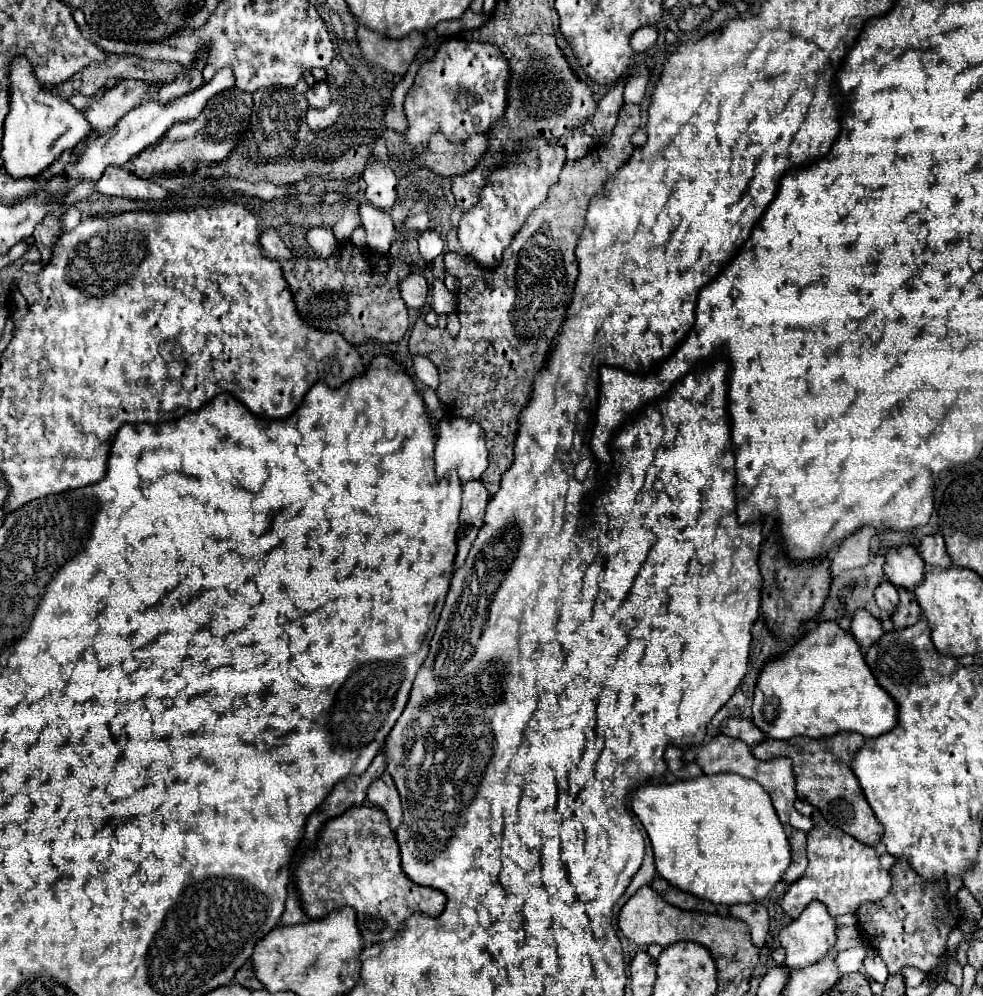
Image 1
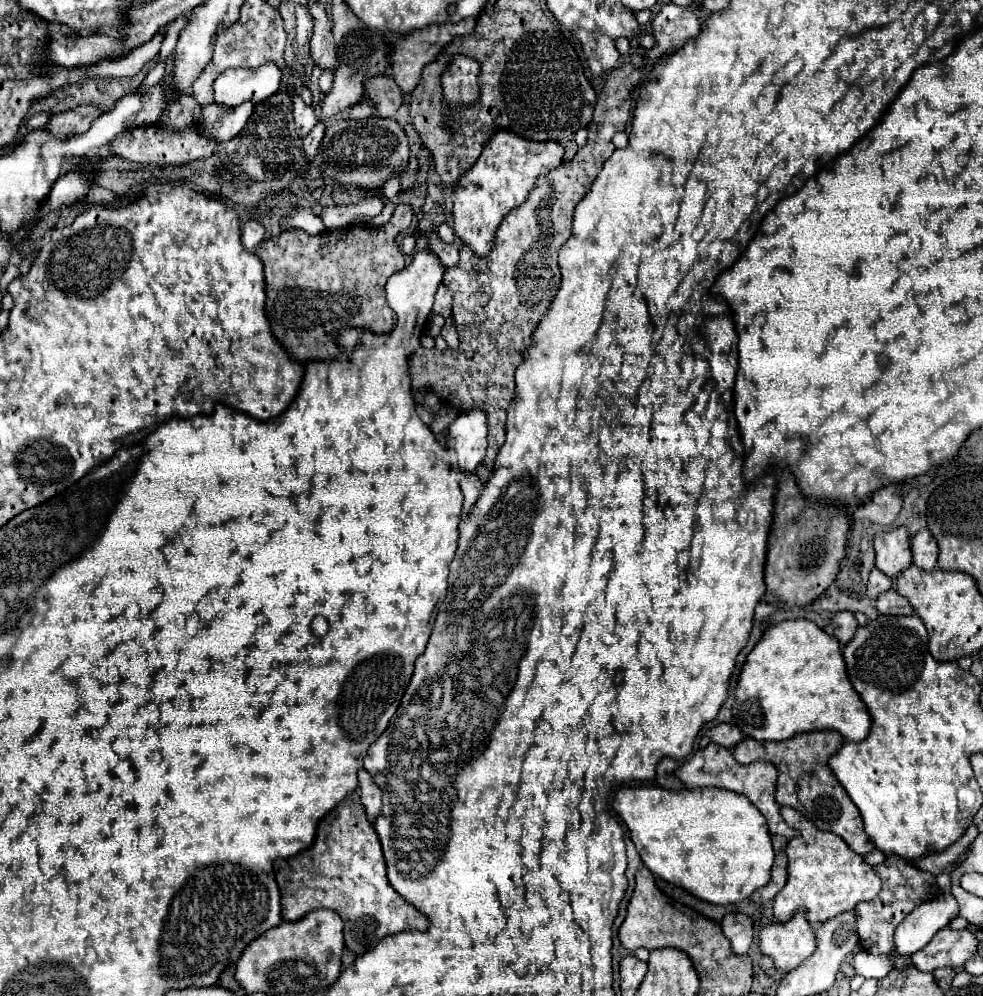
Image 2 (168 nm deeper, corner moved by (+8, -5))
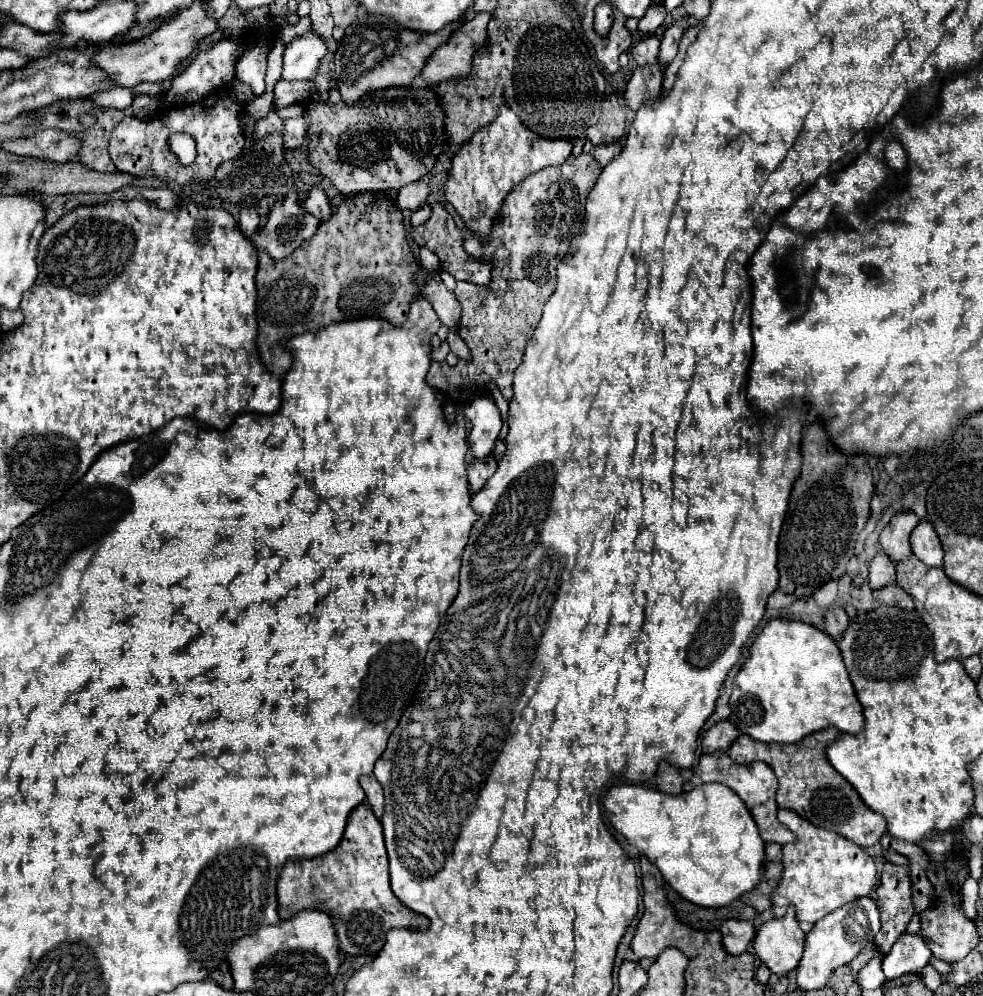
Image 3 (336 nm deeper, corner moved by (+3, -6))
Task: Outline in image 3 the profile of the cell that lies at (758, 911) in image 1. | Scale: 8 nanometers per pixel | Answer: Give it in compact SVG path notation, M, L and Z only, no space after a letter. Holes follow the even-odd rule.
M725 920L719 928L723 936L725 950L729 954L743 954L747 952L751 940L755 938L755 924L751 920Z

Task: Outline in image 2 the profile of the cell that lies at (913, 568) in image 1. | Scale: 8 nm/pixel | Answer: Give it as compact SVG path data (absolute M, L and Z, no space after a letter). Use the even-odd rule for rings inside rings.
M896 527L886 533L876 533L874 537L876 567L888 577L896 577L912 565L910 553L910 533L906 527Z

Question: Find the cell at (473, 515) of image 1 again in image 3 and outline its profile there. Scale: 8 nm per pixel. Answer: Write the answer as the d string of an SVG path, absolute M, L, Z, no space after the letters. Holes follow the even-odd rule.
M487 456L485 460L473 460L471 466L467 468L467 474L469 474L469 486L473 492L479 492L485 482L493 476L493 472L497 470L495 462L491 460L491 456Z

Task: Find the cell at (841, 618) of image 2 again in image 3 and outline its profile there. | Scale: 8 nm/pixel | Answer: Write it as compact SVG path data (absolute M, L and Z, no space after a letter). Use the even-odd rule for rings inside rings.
M833 608L833 610L825 612L825 632L829 636L833 636L835 640L841 638L841 634L847 630L849 622L851 620L843 608Z

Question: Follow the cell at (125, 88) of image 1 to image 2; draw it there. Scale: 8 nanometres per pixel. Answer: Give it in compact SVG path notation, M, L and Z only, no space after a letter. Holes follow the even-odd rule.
M80 105L72 111L66 113L58 113L52 115L46 131L50 131L52 135L60 135L60 139L68 139L72 135L80 135L86 133L90 129L90 123L100 115L100 109L94 105Z

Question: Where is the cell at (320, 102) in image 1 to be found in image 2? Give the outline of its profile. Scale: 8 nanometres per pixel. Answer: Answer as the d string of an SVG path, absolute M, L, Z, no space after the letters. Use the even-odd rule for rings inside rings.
M294 95L294 123L296 123L296 133L298 137L308 135L308 131L318 123L314 109L308 107L298 95Z

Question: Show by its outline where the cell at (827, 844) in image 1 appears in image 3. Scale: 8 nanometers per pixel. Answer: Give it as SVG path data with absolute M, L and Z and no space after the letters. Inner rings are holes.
M779 810L777 816L779 816L779 822L783 826L787 826L797 836L797 842L783 846L783 868L785 870L783 870L781 884L779 884L777 892L773 894L775 918L783 918L787 908L795 906L797 920L805 920L805 922L815 924L817 920L821 920L825 914L833 912L835 908L841 908L843 904L847 904L851 900L857 900L857 898L871 894L873 886L877 884L877 872L875 872L873 858L863 848L845 840L843 836L837 836L835 832L829 832L829 830L823 830L823 828L809 824L807 820L797 816L797 812L793 812L793 810Z

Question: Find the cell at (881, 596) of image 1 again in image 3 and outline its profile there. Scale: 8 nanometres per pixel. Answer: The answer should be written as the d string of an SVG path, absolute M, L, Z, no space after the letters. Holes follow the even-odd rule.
M879 552L869 566L869 582L873 590L895 584L895 564L883 552Z

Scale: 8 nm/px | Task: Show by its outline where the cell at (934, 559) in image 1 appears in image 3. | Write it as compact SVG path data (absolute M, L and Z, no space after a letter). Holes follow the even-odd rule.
M923 520L911 534L911 548L913 554L927 566L943 566L943 548L941 540L931 526L931 522Z

